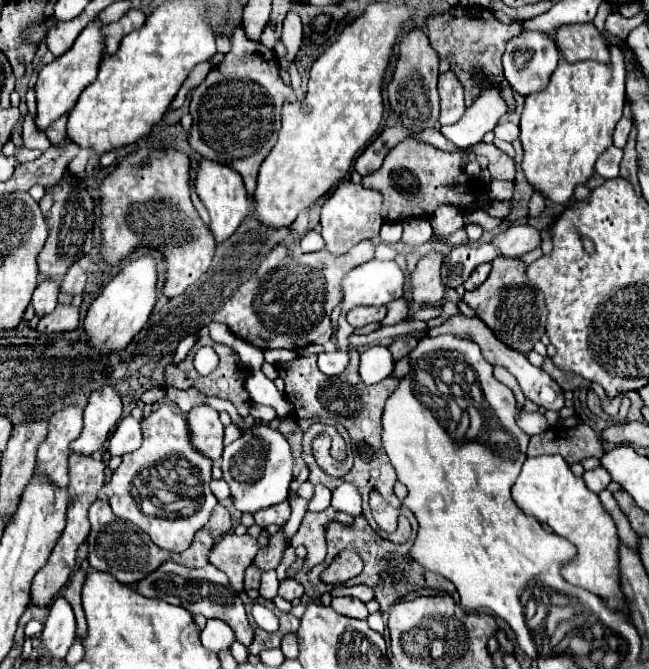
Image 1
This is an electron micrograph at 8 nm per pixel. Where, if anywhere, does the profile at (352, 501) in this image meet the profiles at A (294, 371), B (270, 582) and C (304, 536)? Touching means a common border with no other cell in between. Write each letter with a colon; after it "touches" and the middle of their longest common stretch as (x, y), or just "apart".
A: touches (351, 483)
B: apart
C: touches (347, 513)

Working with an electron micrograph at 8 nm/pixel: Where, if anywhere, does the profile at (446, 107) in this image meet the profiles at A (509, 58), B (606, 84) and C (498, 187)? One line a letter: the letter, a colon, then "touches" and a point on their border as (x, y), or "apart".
A: apart
B: apart
C: apart

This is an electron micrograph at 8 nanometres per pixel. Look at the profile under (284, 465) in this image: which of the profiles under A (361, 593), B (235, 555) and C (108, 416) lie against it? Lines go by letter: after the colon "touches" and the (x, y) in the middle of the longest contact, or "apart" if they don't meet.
A: apart
B: apart
C: apart

